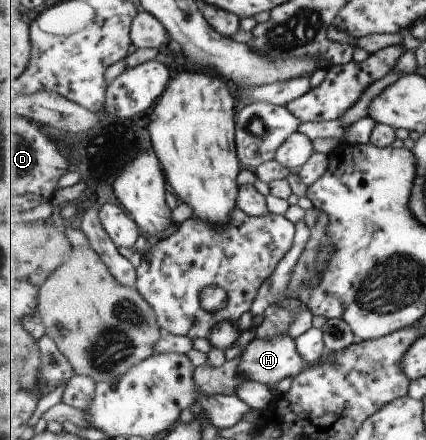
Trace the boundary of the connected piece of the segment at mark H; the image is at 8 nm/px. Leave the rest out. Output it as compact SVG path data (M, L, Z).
M280 333L272 338L256 338L245 347L239 372L248 381L278 384L286 376L294 378L313 364L302 358L295 339L286 333Z

